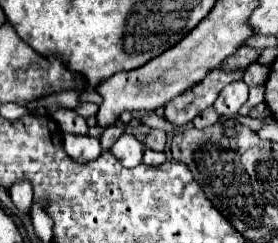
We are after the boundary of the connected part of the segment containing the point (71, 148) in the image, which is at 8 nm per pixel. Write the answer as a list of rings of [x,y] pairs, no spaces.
[[[65,134],[63,136],[63,148],[65,148],[67,156],[75,162],[89,162],[89,160],[99,158],[99,154],[101,154],[99,140],[91,138],[91,136]]]

